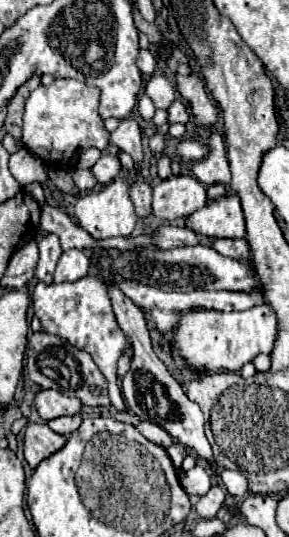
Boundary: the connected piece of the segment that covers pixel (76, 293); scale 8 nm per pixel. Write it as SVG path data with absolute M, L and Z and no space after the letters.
M86 276L72 284L38 282L32 292L32 308L34 308L34 314L42 322L42 330L66 338L72 346L86 350L92 356L92 360L98 364L100 372L104 374L104 378L108 382L108 394L110 394L112 406L118 410L124 410L124 396L118 386L116 364L122 354L132 354L132 346L130 346L126 334L122 334L122 330L114 318L104 280Z

